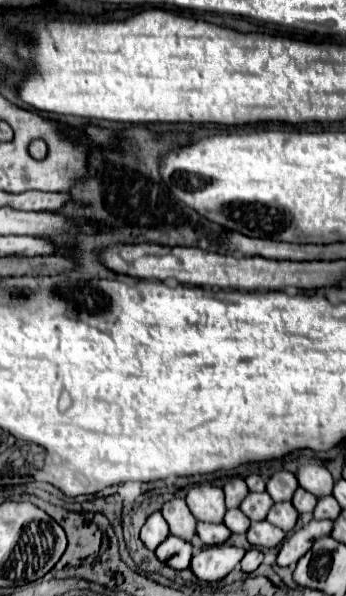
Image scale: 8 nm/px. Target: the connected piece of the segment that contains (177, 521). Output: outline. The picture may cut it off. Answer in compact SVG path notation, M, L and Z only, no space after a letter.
M173 498L173 500L165 502L161 514L167 520L171 534L181 536L181 538L185 538L189 542L195 538L195 522L197 520L191 514L191 510L187 508L183 498Z

